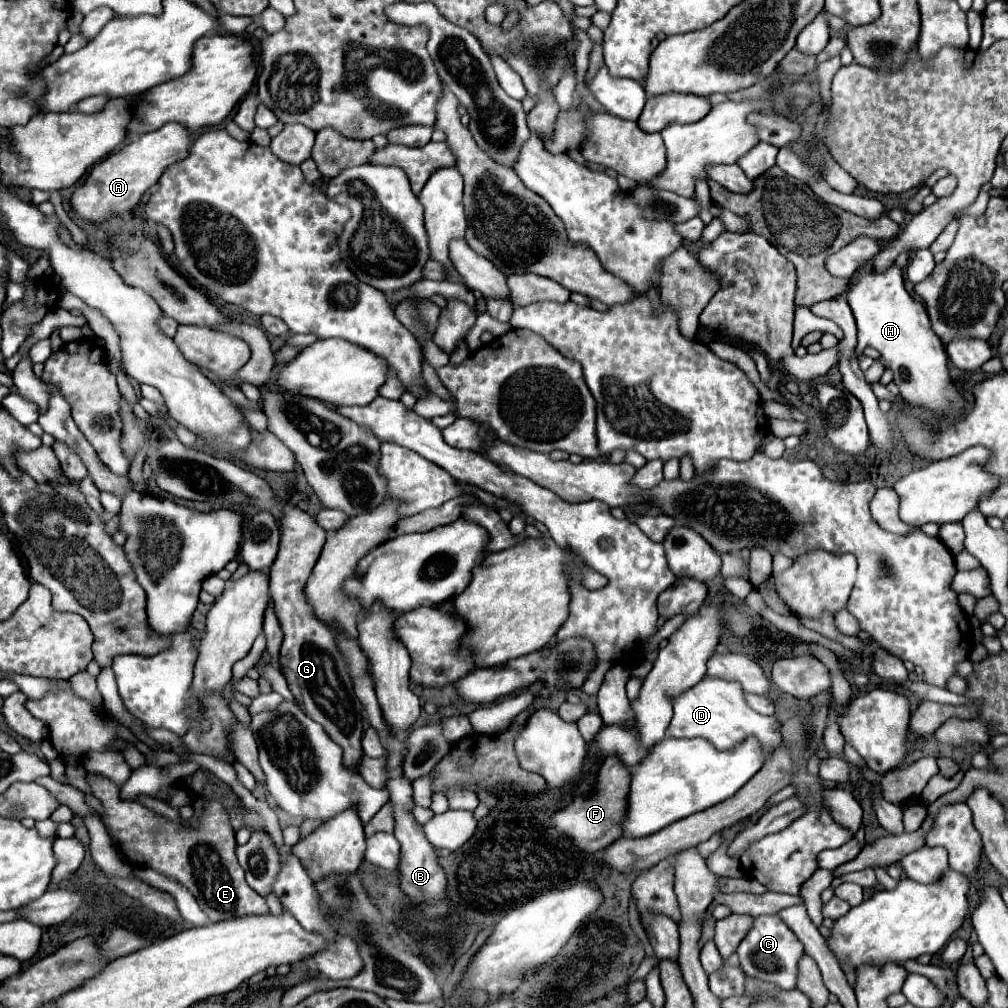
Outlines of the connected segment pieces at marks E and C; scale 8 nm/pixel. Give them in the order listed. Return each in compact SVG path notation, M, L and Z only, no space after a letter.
M92 774L90 788L104 806L108 832L118 840L128 860L134 862L134 866L154 868L166 876L176 878L190 890L210 922L254 914L264 916L270 912L266 900L244 880L244 870L234 854L234 830L230 826L228 812L218 800L206 800L202 810L196 812L190 820L170 820L138 802L118 800L118 788L102 774Z
M758 916L754 920L754 926L748 932L748 936L740 942L736 954L738 954L738 960L740 960L740 968L748 976L758 978L762 982L776 984L782 990L796 988L798 960L804 954L804 946L794 936L794 932L780 920L780 916Z

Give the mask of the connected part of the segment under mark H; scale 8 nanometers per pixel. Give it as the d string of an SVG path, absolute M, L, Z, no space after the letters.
M864 262L852 280L848 290L848 304L854 312L858 324L858 346L860 356L864 348L876 348L886 366L894 372L894 382L900 388L900 396L906 402L926 406L934 412L946 416L956 416L964 404L964 398L952 386L946 368L946 350L940 338L936 338L926 308L916 302L904 288L902 268L898 264L888 266L888 270L876 270L870 262Z

